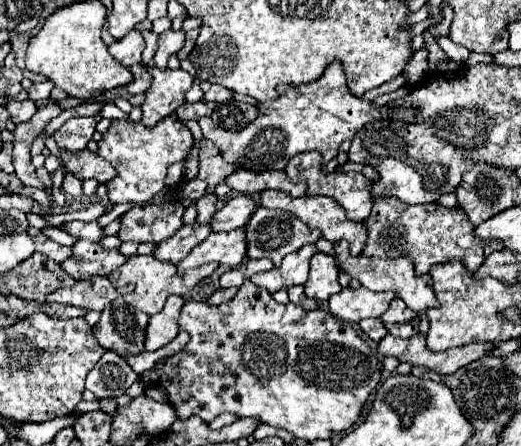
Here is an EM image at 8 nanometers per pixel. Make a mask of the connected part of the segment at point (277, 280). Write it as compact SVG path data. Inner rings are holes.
M305 245L299 251L293 251L289 257L285 257L281 267L257 273L255 277L251 277L251 281L255 281L255 285L263 285L265 289L269 289L269 293L275 293L291 285L303 285L309 275L309 261L315 253L319 253L315 245Z

